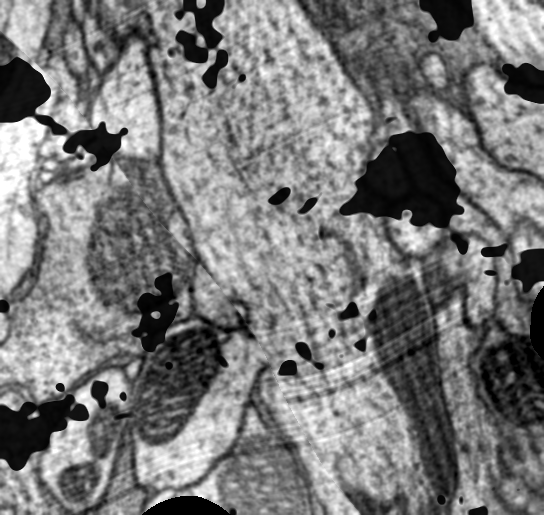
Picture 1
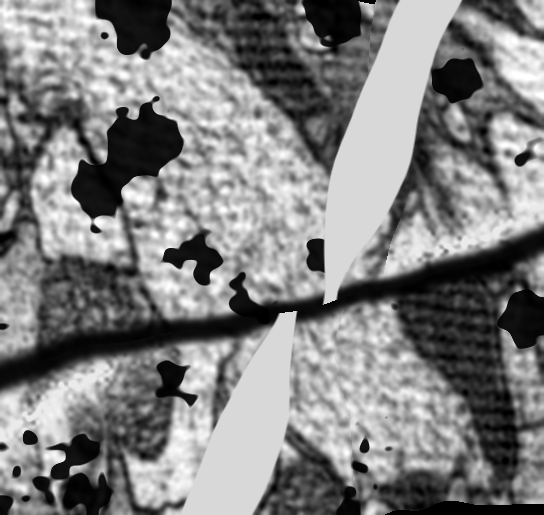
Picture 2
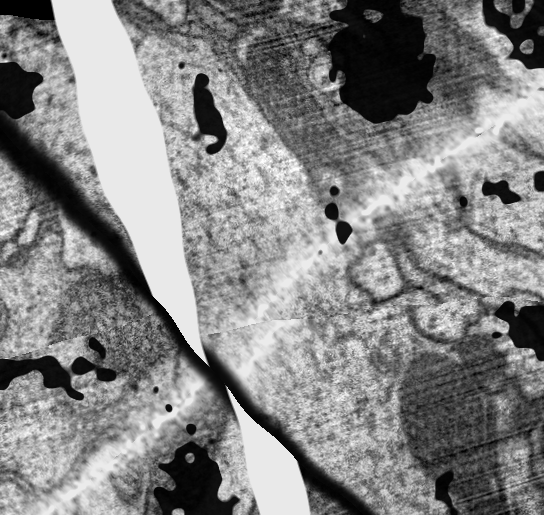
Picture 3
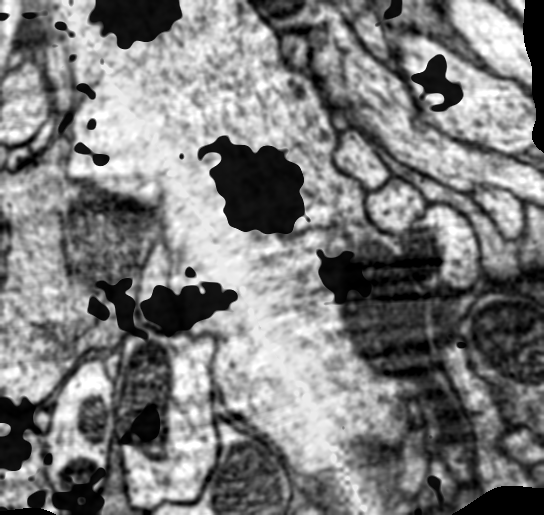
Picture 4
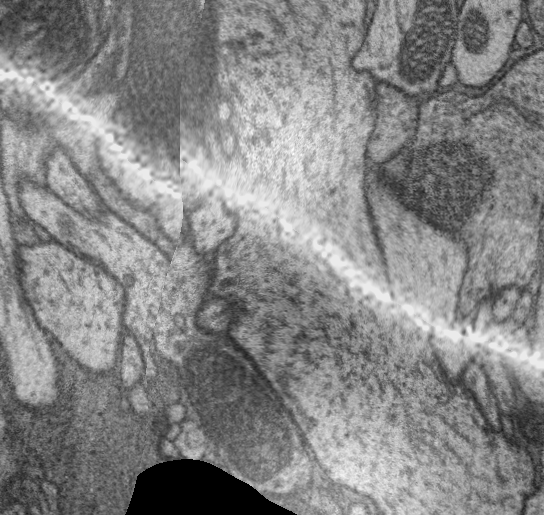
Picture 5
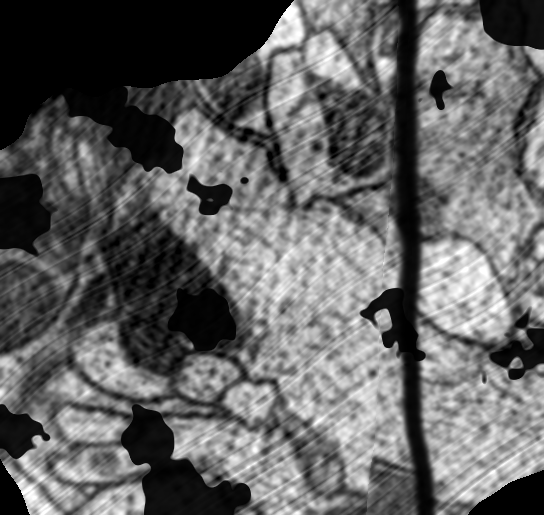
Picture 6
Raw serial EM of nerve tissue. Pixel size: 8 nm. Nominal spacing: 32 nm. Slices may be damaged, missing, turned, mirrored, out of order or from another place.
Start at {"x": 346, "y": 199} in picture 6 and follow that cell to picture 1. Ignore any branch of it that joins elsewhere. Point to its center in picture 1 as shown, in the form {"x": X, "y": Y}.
{"x": 211, "y": 302}

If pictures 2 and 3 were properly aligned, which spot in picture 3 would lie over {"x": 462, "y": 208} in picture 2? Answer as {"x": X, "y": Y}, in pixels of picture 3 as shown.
{"x": 425, "y": 228}

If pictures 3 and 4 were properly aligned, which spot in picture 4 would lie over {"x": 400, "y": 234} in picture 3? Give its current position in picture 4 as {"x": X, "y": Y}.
{"x": 369, "y": 122}

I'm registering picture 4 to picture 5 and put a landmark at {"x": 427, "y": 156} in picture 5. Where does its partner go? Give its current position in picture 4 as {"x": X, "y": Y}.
{"x": 118, "y": 263}

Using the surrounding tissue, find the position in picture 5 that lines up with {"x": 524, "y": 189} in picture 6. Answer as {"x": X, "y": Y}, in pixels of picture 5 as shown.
{"x": 535, "y": 237}

